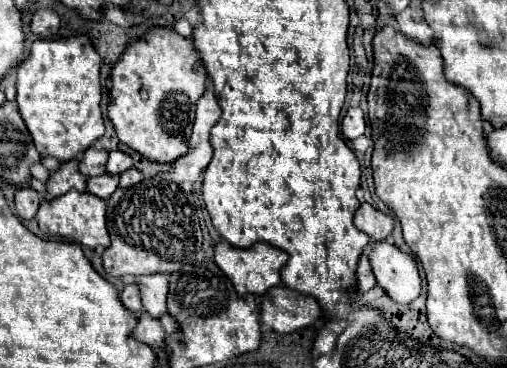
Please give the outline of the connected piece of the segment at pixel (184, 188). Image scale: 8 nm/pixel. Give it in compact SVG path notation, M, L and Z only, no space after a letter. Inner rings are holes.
M207 81L203 97L197 101L193 135L189 139L191 151L181 157L171 171L161 173L141 183L117 189L107 199L107 229L111 245L103 253L103 269L107 275L149 275L149 273L173 273L179 265L185 265L197 251L201 251L201 227L191 193L195 177L205 171L211 161L213 147L209 143L209 131L219 121L221 109L213 93L211 81Z

